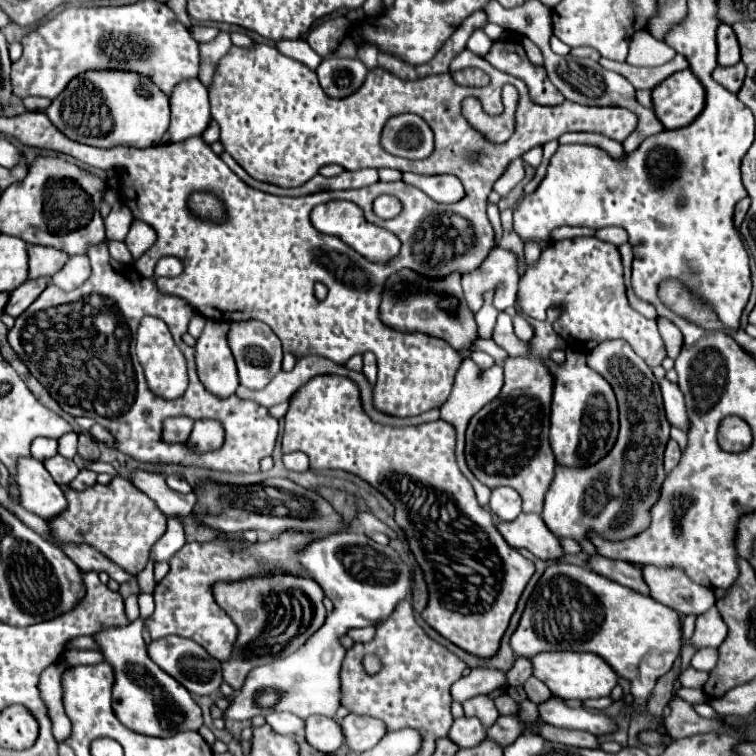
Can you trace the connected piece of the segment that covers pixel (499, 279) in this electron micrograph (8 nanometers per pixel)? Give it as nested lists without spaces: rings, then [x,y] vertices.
[[[493,249],[477,271],[461,277],[467,305],[476,313],[483,305],[483,293],[493,291],[493,305],[497,311],[511,307],[517,297],[517,259],[511,251]]]

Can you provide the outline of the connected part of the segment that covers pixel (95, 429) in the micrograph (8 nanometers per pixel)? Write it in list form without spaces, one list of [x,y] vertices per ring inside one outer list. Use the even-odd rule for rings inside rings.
[[[93,425],[93,427],[89,429],[89,433],[91,433],[91,437],[93,437],[93,439],[97,439],[97,441],[103,441],[103,443],[107,443],[109,447],[113,447],[111,433],[109,433],[105,427],[101,427],[101,425]]]

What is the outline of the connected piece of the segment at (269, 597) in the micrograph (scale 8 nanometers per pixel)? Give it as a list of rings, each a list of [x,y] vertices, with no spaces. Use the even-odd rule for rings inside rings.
[[[273,573],[231,583],[221,581],[213,585],[213,597],[217,605],[231,615],[239,631],[231,659],[221,663],[223,679],[235,691],[243,687],[245,677],[253,667],[273,663],[275,659],[291,655],[325,623],[323,589],[307,577]]]

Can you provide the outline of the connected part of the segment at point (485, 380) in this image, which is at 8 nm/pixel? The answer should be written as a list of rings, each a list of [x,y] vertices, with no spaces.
[[[463,357],[463,359],[465,359],[465,361],[461,363],[461,367],[457,369],[457,375],[455,375],[455,383],[453,383],[451,395],[449,395],[449,399],[447,399],[447,401],[443,403],[443,407],[441,407],[441,419],[447,421],[447,423],[451,423],[451,425],[455,425],[455,456],[457,463],[459,463],[459,469],[461,469],[461,473],[471,481],[471,485],[473,485],[473,489],[475,489],[475,493],[477,493],[479,505],[481,505],[481,507],[487,507],[491,489],[485,487],[485,485],[481,485],[481,483],[475,479],[475,475],[469,471],[469,467],[467,467],[465,460],[465,432],[467,431],[467,423],[471,421],[471,417],[473,417],[481,407],[485,407],[489,401],[493,401],[493,399],[499,395],[499,391],[501,391],[501,387],[503,387],[503,367],[501,367],[501,365],[493,365],[493,367],[489,367],[489,369],[483,371],[483,369],[477,367],[475,361],[467,359],[467,357]]]

